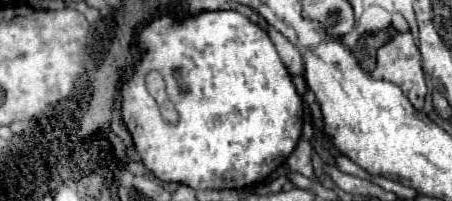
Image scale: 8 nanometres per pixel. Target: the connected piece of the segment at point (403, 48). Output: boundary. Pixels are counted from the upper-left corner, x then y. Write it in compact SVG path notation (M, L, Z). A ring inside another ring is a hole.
M397 33L387 45L377 51L375 79L385 79L401 87L415 109L423 109L427 85L421 69L421 55L411 33Z

